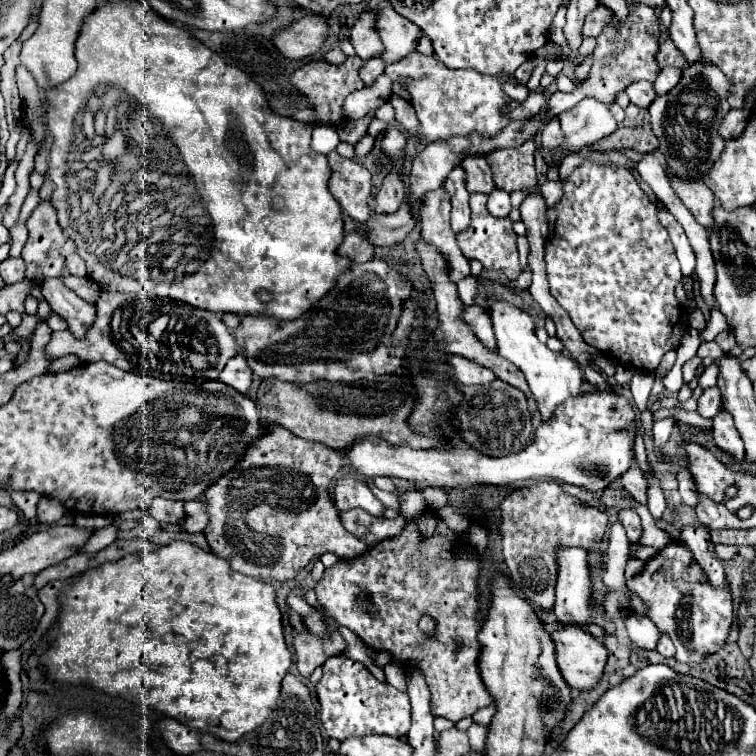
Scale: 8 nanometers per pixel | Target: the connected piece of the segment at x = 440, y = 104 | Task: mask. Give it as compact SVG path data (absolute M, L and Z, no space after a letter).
M413 52L403 60L389 64L385 74L393 80L413 80L407 82L407 90L411 94L411 106L421 122L421 140L425 144L449 140L453 136L471 136L475 132L485 138L495 138L509 122L501 112L501 108L509 102L509 96L501 90L495 76L483 76L473 70L453 70L435 56L425 56L421 52Z

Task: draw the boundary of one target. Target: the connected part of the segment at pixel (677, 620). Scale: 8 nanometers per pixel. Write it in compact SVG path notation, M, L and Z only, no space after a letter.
M671 542L653 560L649 560L643 572L627 580L627 588L635 592L647 604L647 616L655 626L667 632L677 648L675 660L695 664L709 654L725 646L729 626L733 624L731 594L715 590L693 554L681 542Z

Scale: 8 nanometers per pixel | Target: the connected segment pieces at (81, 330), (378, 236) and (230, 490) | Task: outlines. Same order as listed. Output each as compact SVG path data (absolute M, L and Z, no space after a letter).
M49 278L41 282L41 294L49 302L51 310L63 316L69 330L81 338L85 336L89 324L95 320L95 306L79 298L71 288L63 284L63 278Z
M407 202L393 214L373 214L371 220L367 220L365 224L355 222L357 228L369 232L369 238L375 246L393 246L403 242L415 228L415 224L417 218Z
M271 424L269 428L273 428L273 432L269 432L269 436L265 436L265 440L259 440L257 444L253 444L253 448L249 448L249 456L245 456L245 460L241 460L241 464L237 464L237 468L233 472L229 472L229 476L221 476L221 480L217 480L217 484L211 484L211 488L207 492L203 492L201 500L209 500L209 524L205 528L205 536L207 536L207 542L211 546L211 550L225 558L231 568L243 576L251 576L251 578L257 578L257 580L263 580L263 582L287 582L287 580L293 580L297 576L297 572L301 568L305 568L309 564L309 560L313 556L319 556L323 552L335 552L339 558L353 558L353 556L359 556L367 550L367 546L357 540L355 536L351 536L339 522L339 510L333 506L333 500L329 496L329 484L333 480L333 476L341 470L341 456L337 456L337 452L325 444L317 444L317 442L309 442L309 440L303 440L295 434L291 434L289 430L281 428L281 426L275 426Z

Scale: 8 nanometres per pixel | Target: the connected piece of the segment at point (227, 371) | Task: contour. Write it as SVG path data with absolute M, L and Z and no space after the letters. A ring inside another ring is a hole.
M237 352L233 358L229 358L227 366L223 368L223 372L219 374L219 380L229 384L231 388L237 388L241 394L245 394L251 386L251 380L253 380L253 372L249 370L249 364L247 364L247 356L245 352Z

